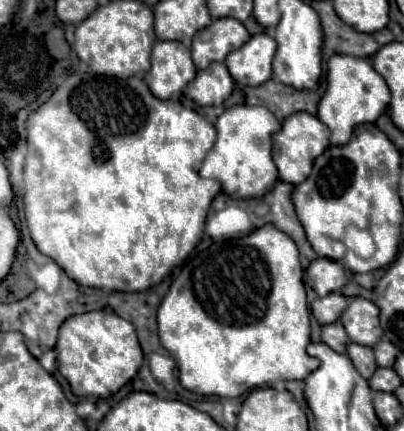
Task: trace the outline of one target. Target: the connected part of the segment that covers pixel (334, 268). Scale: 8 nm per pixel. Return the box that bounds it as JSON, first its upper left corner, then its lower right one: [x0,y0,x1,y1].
[306,257,348,297]

